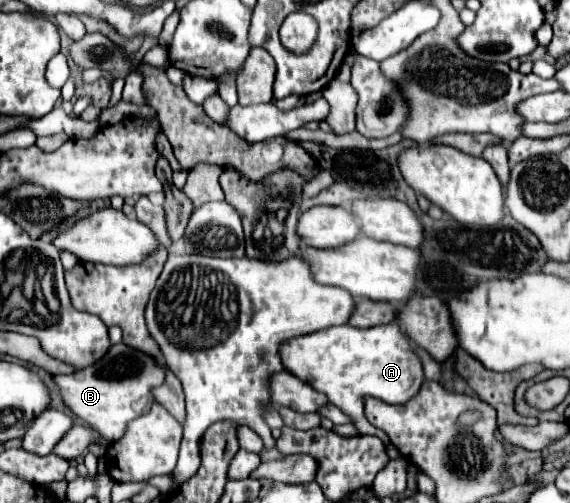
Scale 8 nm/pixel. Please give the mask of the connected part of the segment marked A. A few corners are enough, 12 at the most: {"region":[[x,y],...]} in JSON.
{"region":[[396,323],[328,327],[282,343],[286,371],[360,434],[386,433],[362,397],[406,403],[422,363]]}

